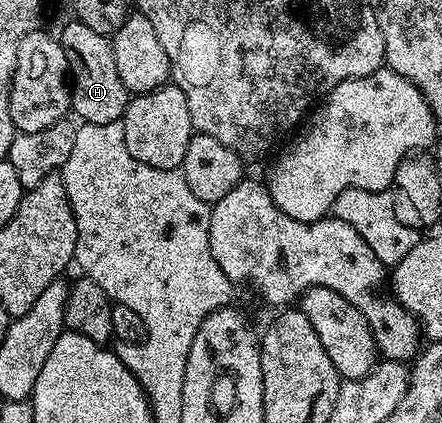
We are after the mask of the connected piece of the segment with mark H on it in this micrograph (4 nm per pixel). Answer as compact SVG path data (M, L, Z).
M70 18L62 26L59 39L69 63L72 115L77 115L78 121L86 124L106 124L121 120L131 96L125 91L123 78L119 78L112 39L103 34L95 34L91 26L83 26L83 22L76 18Z

